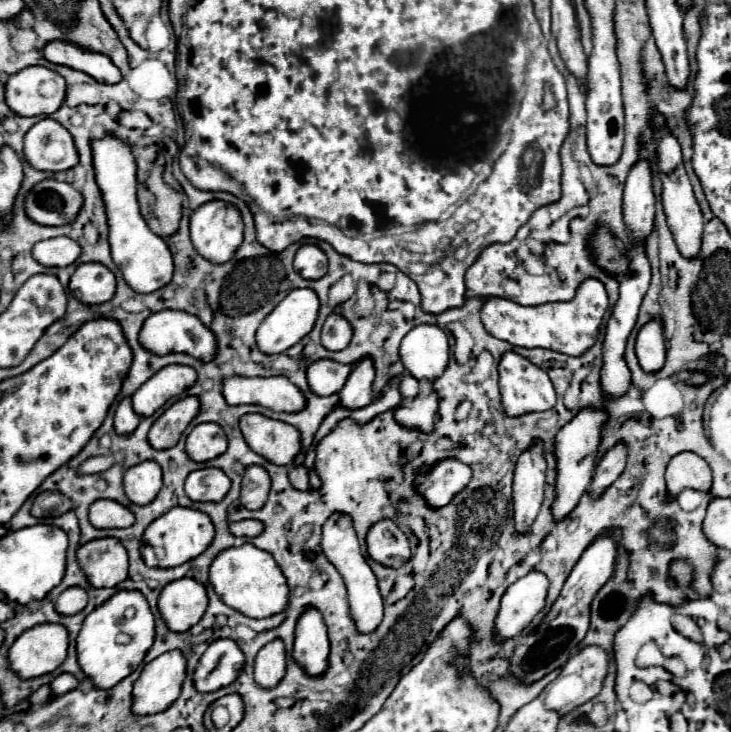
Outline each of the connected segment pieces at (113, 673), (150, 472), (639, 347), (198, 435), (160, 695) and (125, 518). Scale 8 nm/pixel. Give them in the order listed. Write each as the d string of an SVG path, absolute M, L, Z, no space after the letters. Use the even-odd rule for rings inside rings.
M119 591L101 607L93 609L77 637L77 657L83 673L93 681L97 689L111 689L125 677L129 677L141 663L155 639L155 621L147 599L139 591ZM119 633L127 633L131 641L127 645L115 643Z
M143 461L129 467L123 475L123 489L131 503L149 505L161 489L161 467L155 461Z
M651 321L639 331L635 351L643 371L649 373L661 371L665 363L665 337L663 337L663 325L659 321Z
M217 423L195 425L187 437L185 453L191 461L205 463L227 451L227 435Z
M167 651L147 663L133 687L133 713L155 715L179 697L183 685L185 659L181 651Z
M99 499L89 507L89 521L99 527L99 529L107 529L107 527L131 527L135 517L133 513L119 505L117 501L109 501L109 499Z

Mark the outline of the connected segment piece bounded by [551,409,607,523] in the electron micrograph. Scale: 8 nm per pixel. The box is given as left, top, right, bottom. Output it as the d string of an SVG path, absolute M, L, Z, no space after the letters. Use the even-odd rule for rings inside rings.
M583 409L575 415L571 423L567 423L563 429L559 429L555 437L555 459L557 459L557 481L555 481L555 501L551 505L553 519L559 523L573 511L573 507L579 503L579 497L589 487L593 471L595 471L595 453L599 447L599 431L605 423L607 415L603 411Z

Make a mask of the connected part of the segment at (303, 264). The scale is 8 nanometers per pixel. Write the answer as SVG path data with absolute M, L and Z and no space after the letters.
M305 243L295 253L295 269L303 279L321 279L327 273L327 255L313 243Z

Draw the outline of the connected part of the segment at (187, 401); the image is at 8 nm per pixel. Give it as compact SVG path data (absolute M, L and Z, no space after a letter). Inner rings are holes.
M183 397L177 403L173 403L151 427L149 431L149 443L155 449L167 449L173 447L185 427L191 423L191 419L197 417L197 411L201 409L201 403L197 397Z

